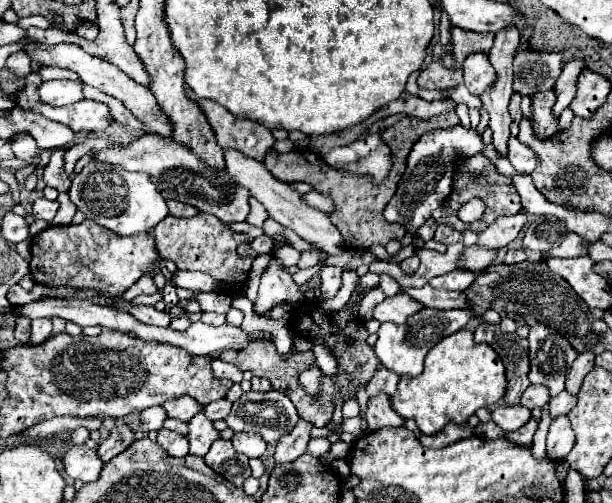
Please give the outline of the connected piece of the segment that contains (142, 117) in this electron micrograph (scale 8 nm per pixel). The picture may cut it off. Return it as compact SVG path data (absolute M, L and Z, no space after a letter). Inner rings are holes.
M30 43L26 47L26 53L30 55L32 61L38 61L42 65L56 65L56 67L64 67L64 69L72 69L80 75L80 79L96 89L100 89L102 93L118 99L128 111L132 111L134 117L138 117L138 121L142 121L144 125L144 133L150 135L160 135L160 137L172 137L174 127L168 121L168 117L164 115L164 111L160 111L160 105L156 103L156 97L152 95L152 91L140 83L136 83L134 79L130 79L128 75L124 75L120 69L116 69L114 65L102 61L102 59L94 59L92 55L84 53L80 47L76 45L68 45L68 43L60 43L60 45L40 45L40 43Z

